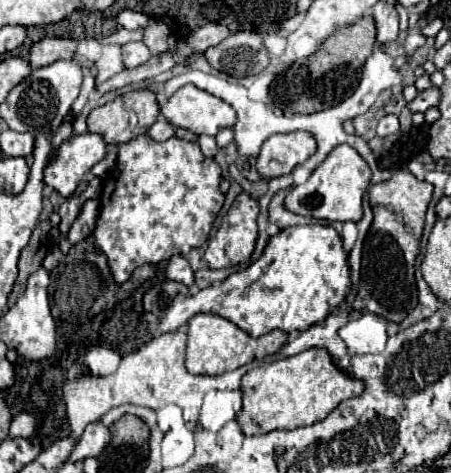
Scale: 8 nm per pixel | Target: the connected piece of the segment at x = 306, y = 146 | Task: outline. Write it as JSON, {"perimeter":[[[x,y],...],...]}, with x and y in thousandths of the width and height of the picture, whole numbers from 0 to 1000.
{"perimeter":[[[672,275],[645,283],[610,283],[588,296],[570,334],[570,359],[592,381],[641,368],[659,347],[672,347],[698,317],[698,292],[690,292],[690,283]]]}

